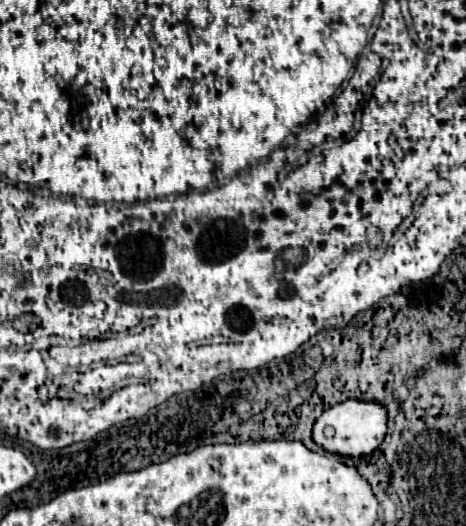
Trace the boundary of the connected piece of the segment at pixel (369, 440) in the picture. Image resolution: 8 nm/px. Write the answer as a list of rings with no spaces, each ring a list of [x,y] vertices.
[[[349,399],[331,409],[327,409],[313,423],[313,441],[329,453],[345,457],[365,457],[373,453],[383,441],[387,431],[387,411],[375,401],[357,401]]]

